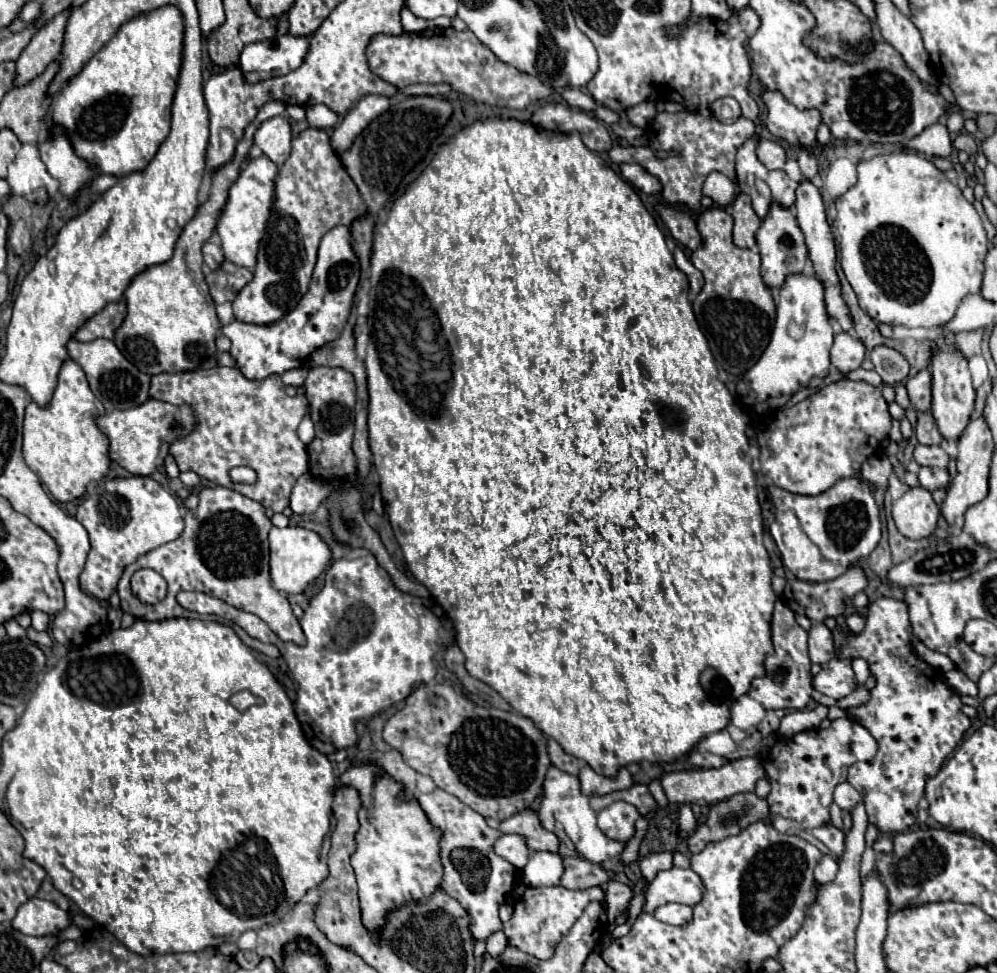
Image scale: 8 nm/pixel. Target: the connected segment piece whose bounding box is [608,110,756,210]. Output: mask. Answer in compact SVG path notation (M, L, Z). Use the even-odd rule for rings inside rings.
M686 110L682 112L662 112L656 118L656 124L650 128L650 144L648 146L614 146L608 156L614 164L640 164L648 174L656 176L662 184L662 198L670 204L682 204L690 210L700 208L700 190L702 182L706 176L714 170L726 174L732 182L736 182L734 174L734 156L736 150L754 136L754 122L740 116L732 124L716 124L714 118L706 118L702 114L688 114ZM654 150L666 150L668 156L664 160L658 160L654 156Z

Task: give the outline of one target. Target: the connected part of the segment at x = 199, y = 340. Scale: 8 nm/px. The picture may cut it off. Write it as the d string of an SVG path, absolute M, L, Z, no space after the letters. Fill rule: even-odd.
M266 102L260 110L258 116L250 122L246 128L244 138L238 142L236 156L230 164L224 164L212 178L212 188L210 196L204 206L198 208L196 215L183 228L174 256L164 262L150 266L142 274L138 274L132 284L128 286L124 298L128 306L126 320L122 326L116 330L116 346L120 352L132 362L138 370L144 370L144 374L176 374L176 372L190 372L198 368L210 368L216 362L216 332L220 328L216 308L212 302L212 296L208 292L208 284L205 282L205 275L202 271L204 263L201 248L212 236L217 220L220 218L220 210L224 208L224 202L228 200L228 190L232 182L240 176L240 164L248 158L248 150L254 142L254 132L258 126L282 114L286 110L284 102Z

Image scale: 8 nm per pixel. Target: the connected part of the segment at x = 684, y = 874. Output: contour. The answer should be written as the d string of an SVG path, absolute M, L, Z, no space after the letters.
M670 868L670 870L658 872L658 876L648 884L644 910L652 914L658 906L668 902L696 906L702 900L702 894L704 894L704 884L694 870Z

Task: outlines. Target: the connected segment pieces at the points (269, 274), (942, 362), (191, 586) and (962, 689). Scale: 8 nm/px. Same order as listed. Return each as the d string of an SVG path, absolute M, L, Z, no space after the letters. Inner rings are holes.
M306 128L292 140L292 154L290 158L280 166L278 180L276 180L276 200L272 206L272 216L266 228L266 236L260 242L260 252L258 252L258 264L254 270L254 278L250 284L240 290L236 296L234 304L234 316L240 322L248 324L262 324L268 326L272 322L278 322L288 310L300 302L300 298L308 292L310 276L316 264L316 250L322 240L322 236L338 224L350 226L356 218L366 214L366 204L362 196L358 194L356 184L344 170L338 154L330 146L330 138L324 130L320 128Z
M936 348L930 372L932 372L932 414L938 424L938 430L944 440L958 440L970 422L976 398L968 372L968 362L958 350L946 352L944 348Z
M224 486L204 488L198 496L198 508L184 512L186 528L178 536L178 540L140 556L124 570L118 582L122 612L148 622L180 616L190 618L190 612L176 602L176 594L182 590L198 590L212 594L244 612L256 614L270 626L272 632L276 632L280 640L304 646L306 638L298 624L298 618L292 614L286 596L282 596L270 582L268 532L272 528L272 522L264 514L264 506ZM140 568L152 568L168 582L168 594L162 602L148 606L130 592L130 576Z
M950 670L944 674L944 680L948 686L952 686L952 690L956 690L956 694L968 694L968 696L976 696L976 684L960 670Z

